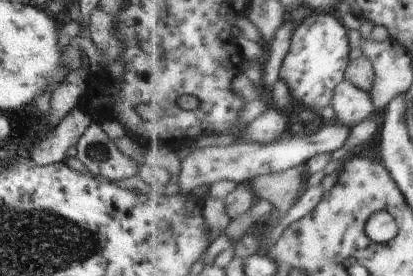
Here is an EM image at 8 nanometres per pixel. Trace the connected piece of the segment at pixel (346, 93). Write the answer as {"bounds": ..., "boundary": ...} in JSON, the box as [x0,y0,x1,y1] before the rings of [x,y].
{"bounds":[332,80,376,127],"boundary":[[[346,80],[335,89],[332,108],[337,120],[350,127],[370,119],[376,110],[370,93]]]}

